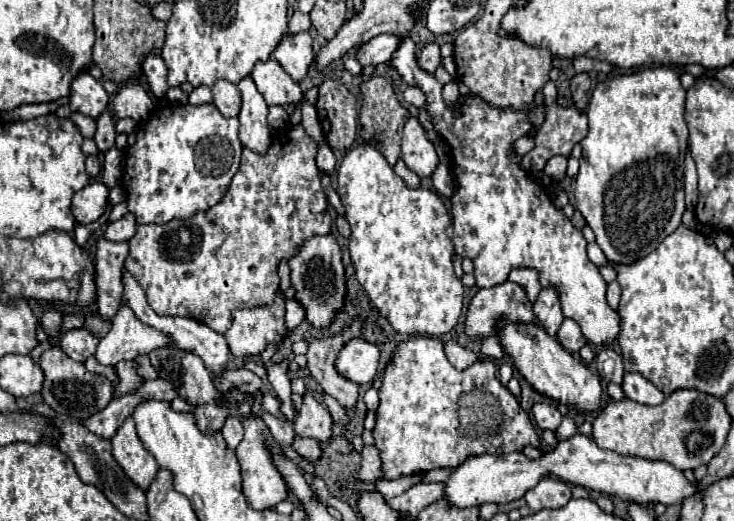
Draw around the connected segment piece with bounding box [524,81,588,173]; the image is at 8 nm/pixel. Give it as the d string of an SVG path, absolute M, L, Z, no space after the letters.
M548 81L544 85L542 93L544 93L544 105L546 105L546 119L544 119L542 127L534 135L534 149L524 157L524 163L526 163L530 173L544 171L544 165L554 155L566 155L568 157L572 147L576 143L580 143L580 139L586 137L586 133L588 133L588 119L586 119L584 113L580 113L576 107L562 107L562 105L558 105L558 101L556 101L556 87L554 87L552 81Z

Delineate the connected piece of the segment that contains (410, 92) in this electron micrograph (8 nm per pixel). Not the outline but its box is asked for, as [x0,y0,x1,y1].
[404,87,426,107]

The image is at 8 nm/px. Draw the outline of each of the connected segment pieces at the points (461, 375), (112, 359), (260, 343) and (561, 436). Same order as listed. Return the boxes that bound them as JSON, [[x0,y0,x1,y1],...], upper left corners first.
[[372,337,540,479],[94,303,174,365],[224,297,286,357],[554,417,576,441]]

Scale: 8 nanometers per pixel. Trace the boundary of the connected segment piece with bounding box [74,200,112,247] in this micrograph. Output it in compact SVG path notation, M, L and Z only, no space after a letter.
M108 200L106 211L104 212L104 215L98 219L98 221L95 221L94 223L88 224L88 225L82 225L79 224L75 231L74 231L74 241L77 245L83 247L87 240L90 238L90 236L103 224L105 224L108 221L110 212L112 209L112 205L110 204L110 201Z

